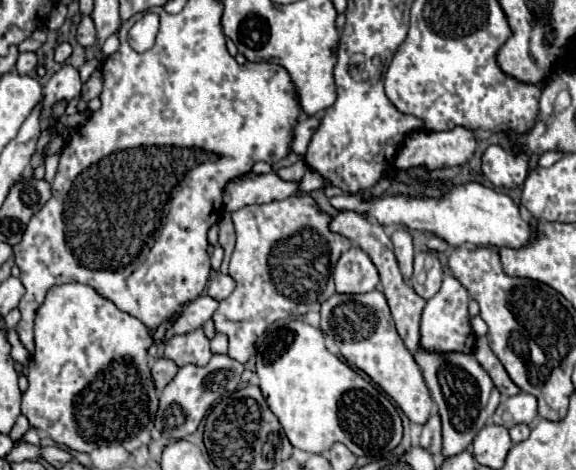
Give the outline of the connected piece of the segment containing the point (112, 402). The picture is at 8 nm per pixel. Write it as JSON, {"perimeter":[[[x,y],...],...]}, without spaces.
{"perimeter":[[[65,283],[65,285],[55,285],[47,291],[45,303],[39,307],[37,317],[35,317],[35,353],[31,357],[29,363],[29,387],[23,393],[23,405],[21,411],[23,415],[29,419],[31,427],[41,429],[45,433],[49,433],[49,437],[57,443],[57,445],[65,445],[71,451],[81,451],[81,453],[91,453],[93,449],[99,447],[101,441],[111,443],[111,441],[119,441],[129,453],[149,445],[151,441],[151,429],[153,429],[153,419],[157,415],[159,409],[159,395],[155,389],[155,383],[151,379],[151,367],[149,367],[149,357],[147,357],[147,349],[153,345],[153,331],[149,327],[145,327],[139,319],[123,313],[121,309],[117,309],[111,301],[103,299],[101,295],[95,293],[95,289],[91,289],[89,285],[81,285],[81,283]]]}

